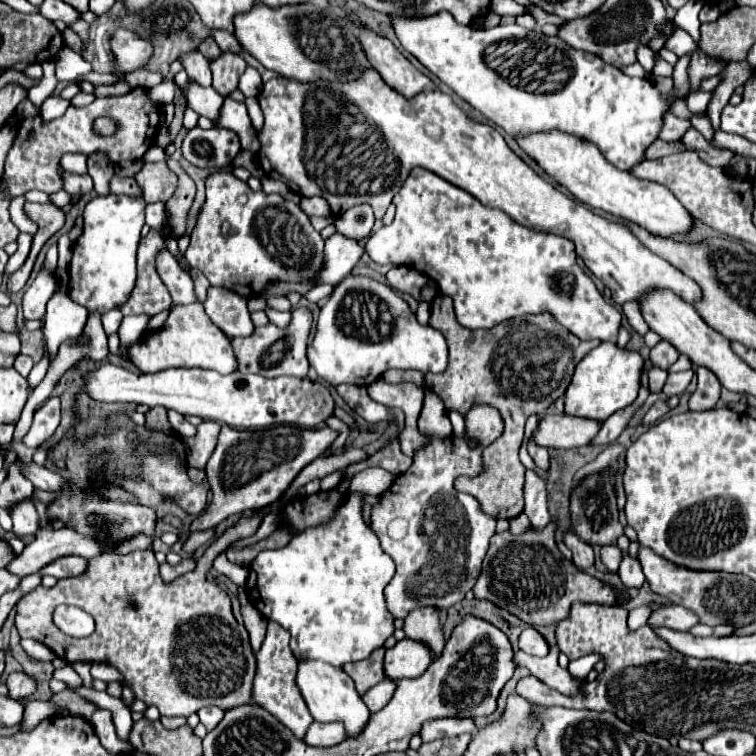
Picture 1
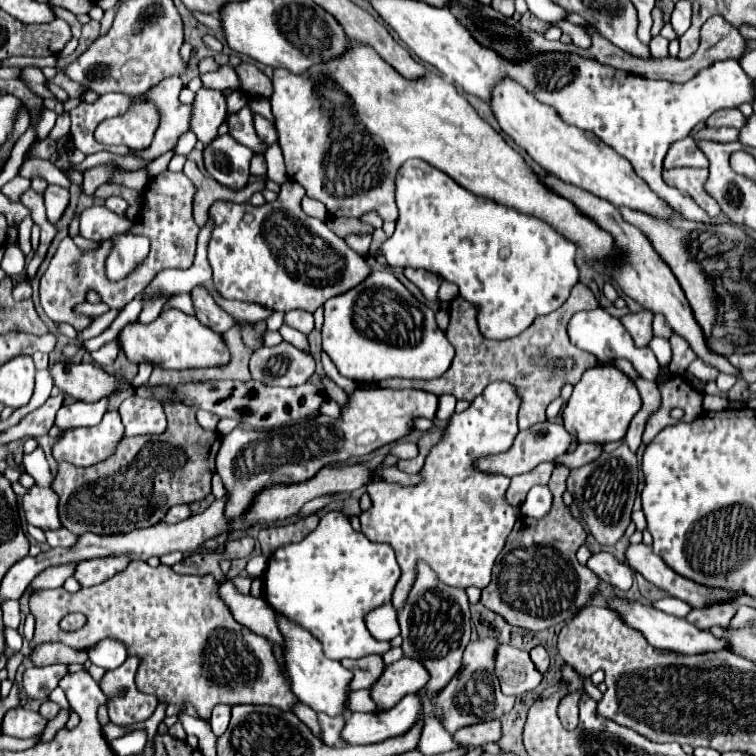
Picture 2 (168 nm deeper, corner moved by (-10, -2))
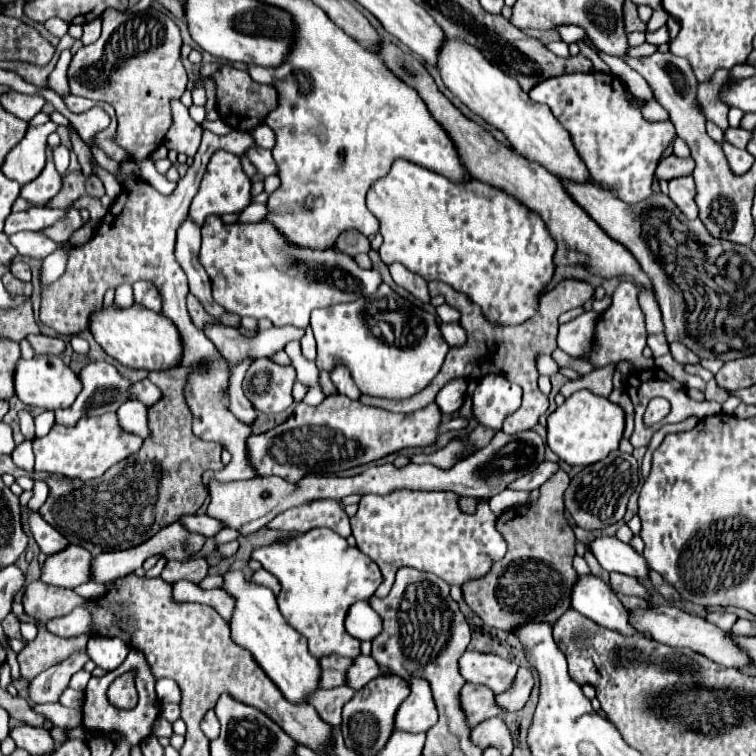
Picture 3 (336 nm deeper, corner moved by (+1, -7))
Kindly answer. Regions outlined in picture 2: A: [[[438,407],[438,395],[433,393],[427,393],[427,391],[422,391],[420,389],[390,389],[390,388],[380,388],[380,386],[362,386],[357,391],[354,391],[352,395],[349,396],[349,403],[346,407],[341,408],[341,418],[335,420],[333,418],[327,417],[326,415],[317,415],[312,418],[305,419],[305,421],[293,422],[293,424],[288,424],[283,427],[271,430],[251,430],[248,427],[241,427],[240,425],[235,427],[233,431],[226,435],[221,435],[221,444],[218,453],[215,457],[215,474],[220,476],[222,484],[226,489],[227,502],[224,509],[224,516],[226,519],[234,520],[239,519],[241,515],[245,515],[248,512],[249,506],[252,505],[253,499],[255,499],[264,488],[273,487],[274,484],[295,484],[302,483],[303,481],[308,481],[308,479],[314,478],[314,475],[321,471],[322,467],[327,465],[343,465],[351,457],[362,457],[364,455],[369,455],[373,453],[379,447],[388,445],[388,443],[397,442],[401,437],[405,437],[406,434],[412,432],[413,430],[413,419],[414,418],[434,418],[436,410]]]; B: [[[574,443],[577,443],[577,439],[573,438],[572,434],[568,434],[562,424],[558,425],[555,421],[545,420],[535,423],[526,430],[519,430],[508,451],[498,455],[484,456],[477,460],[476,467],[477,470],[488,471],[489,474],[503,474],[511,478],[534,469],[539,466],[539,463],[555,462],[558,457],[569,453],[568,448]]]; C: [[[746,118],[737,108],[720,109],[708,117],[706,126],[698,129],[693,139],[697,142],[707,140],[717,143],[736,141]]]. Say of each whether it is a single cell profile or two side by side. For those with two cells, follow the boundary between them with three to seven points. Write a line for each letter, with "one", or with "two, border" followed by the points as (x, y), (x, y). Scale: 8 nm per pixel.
A: one
B: one
C: two, border (706, 126), (727, 125), (734, 126), (738, 130)

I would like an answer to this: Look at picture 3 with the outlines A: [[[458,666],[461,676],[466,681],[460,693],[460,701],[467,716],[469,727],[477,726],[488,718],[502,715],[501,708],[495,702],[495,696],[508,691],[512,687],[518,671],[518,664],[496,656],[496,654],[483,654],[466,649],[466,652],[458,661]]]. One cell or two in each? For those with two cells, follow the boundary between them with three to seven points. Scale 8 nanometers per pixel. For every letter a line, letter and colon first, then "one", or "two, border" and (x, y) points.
A: two, border (466, 683), (486, 685), (495, 695)

